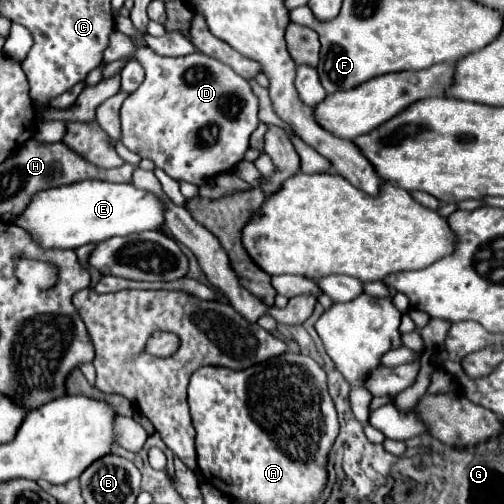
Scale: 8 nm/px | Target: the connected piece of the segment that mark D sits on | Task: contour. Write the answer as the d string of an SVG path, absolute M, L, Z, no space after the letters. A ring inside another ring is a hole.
M112 31L110 43L104 51L104 61L110 63L116 59L138 61L146 71L144 83L126 97L120 109L122 143L130 151L152 159L156 167L166 171L172 179L190 181L194 185L200 185L218 173L232 171L236 163L240 163L244 151L248 149L250 135L260 123L258 97L244 77L240 77L232 67L222 65L220 61L198 51L184 57L162 57L154 55L154 51L146 45L136 45L132 37L120 31Z

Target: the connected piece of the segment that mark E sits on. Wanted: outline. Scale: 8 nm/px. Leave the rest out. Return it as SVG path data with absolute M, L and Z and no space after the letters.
M80 181L64 187L52 187L52 191L40 191L32 197L32 203L16 215L12 221L28 235L32 241L40 243L44 249L66 249L62 245L88 245L100 243L114 235L130 235L138 231L148 231L164 225L162 203L132 183L106 183L106 181Z

